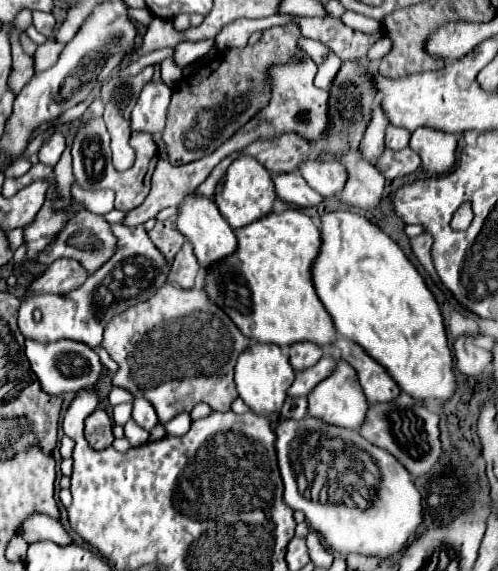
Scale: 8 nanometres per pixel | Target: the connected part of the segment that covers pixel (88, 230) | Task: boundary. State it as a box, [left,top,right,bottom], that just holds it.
[36,211,116,273]

